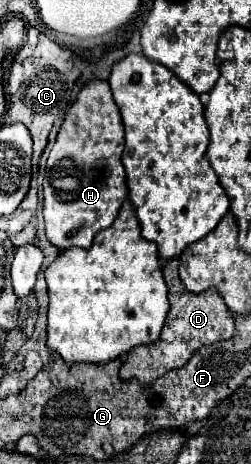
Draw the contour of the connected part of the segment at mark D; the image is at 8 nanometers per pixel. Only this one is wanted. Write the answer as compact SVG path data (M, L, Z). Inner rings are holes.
M164 267L162 271L170 291L170 311L166 315L162 335L152 345L134 347L128 353L124 365L120 367L122 379L136 377L142 385L150 385L156 381L156 377L166 375L170 369L182 367L200 345L210 345L214 341L230 339L234 333L234 317L228 313L228 307L220 297L218 289L210 287L208 291L202 291L202 293L188 293L174 267Z

